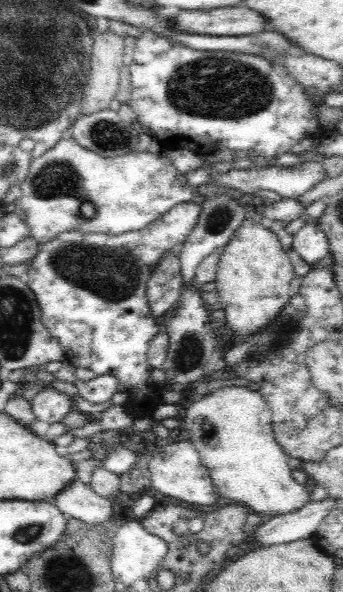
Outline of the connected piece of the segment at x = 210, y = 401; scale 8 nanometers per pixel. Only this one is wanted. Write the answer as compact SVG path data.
M223 386L195 401L185 405L185 428L223 501L245 505L252 513L266 518L293 513L309 502L305 486L291 477L292 468L287 463L289 457L275 439L273 412L261 393L241 386Z

